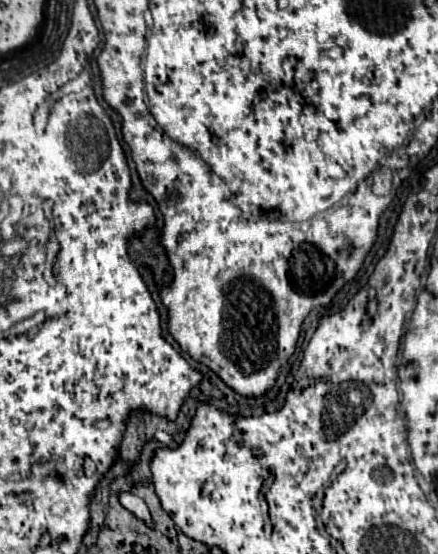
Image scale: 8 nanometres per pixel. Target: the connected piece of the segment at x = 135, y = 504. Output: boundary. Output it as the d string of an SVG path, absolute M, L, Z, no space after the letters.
M122 493L120 495L120 501L122 501L122 505L126 507L126 509L130 509L138 519L142 519L148 527L154 527L154 521L152 521L152 517L150 517L150 511L148 511L148 507L146 507L146 503L138 497L138 495L134 495L134 493Z

